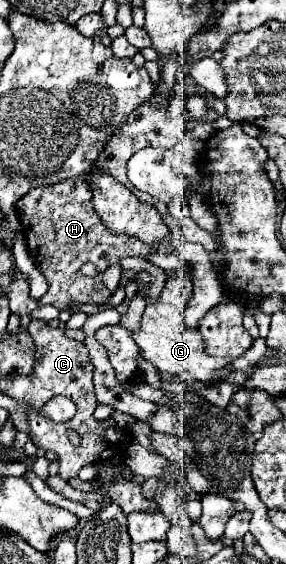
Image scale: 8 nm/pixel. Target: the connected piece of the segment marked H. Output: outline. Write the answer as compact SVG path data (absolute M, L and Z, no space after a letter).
M86 177L66 179L48 187L34 187L28 195L16 201L20 211L22 231L28 241L28 249L48 279L48 293L40 299L40 305L54 305L56 309L68 309L82 303L104 303L104 291L110 291L98 277L110 265L120 265L124 257L146 257L152 253L140 239L112 235L96 215L92 203L92 191Z

